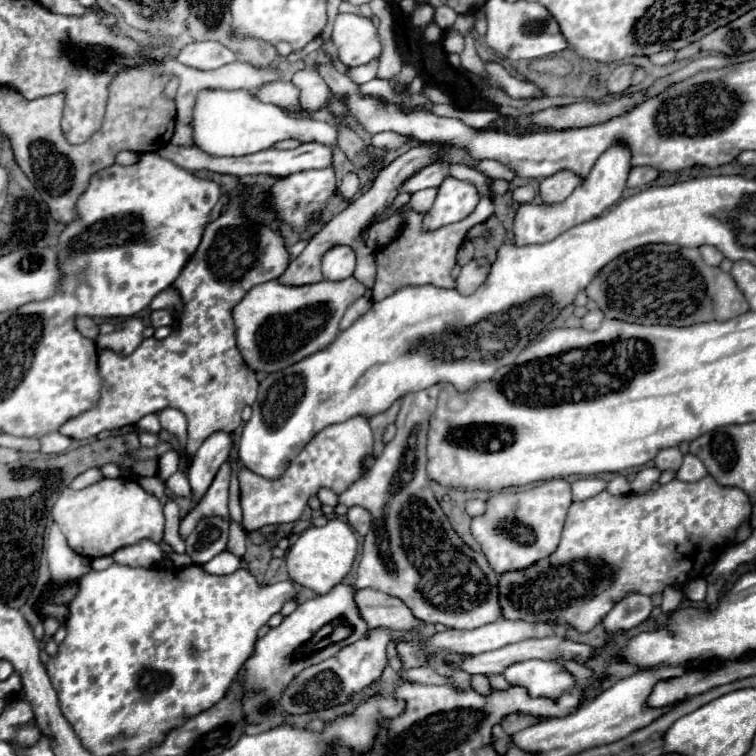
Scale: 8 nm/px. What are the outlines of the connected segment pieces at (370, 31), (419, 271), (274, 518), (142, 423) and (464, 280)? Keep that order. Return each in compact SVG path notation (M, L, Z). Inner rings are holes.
M337 14L333 24L333 40L345 66L361 66L379 58L381 42L375 24L355 14Z
M483 197L469 218L465 218L457 224L439 228L437 232L425 232L421 228L423 214L409 212L407 222L401 228L401 234L391 244L387 244L383 250L377 252L377 282L373 286L373 300L383 300L405 286L431 284L437 288L455 288L455 280L451 278L451 270L455 266L455 254L457 254L459 246L463 244L465 234L477 222L485 222L489 216L493 216L494 209L491 197Z
M353 416L347 422L327 426L321 430L293 460L281 480L265 480L263 476L253 476L245 466L239 468L239 484L241 484L241 510L243 520L241 526L247 532L259 530L263 526L273 524L289 524L297 522L303 514L305 504L319 488L331 488L333 492L343 492L361 476L361 462L373 456L373 432L369 426L369 418Z
M147 414L147 416L143 416L143 418L137 422L137 428L139 428L139 430L145 430L145 432L149 432L149 434L159 434L159 430L161 430L159 416L157 416L157 414Z
M487 258L471 260L469 264L465 264L461 268L459 278L457 278L457 290L461 294L473 294L485 282L485 276L489 272L489 264L491 262Z

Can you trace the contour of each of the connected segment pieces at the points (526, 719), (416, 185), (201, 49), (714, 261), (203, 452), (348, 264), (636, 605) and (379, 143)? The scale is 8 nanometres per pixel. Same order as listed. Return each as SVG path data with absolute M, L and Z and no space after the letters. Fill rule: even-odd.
M509 714L509 718L503 718L505 722L501 724L503 726L503 730L507 732L507 734L513 734L513 732L517 732L517 730L521 730L521 728L527 728L527 726L531 726L533 722L540 722L543 720L541 716L529 716L529 714Z
M435 162L427 168L423 168L421 172L417 172L417 176L411 176L405 182L405 188L401 188L401 192L415 194L415 192L425 190L425 188L439 188L447 176L449 176L449 164L447 162Z
M211 40L211 42L193 42L193 44L185 46L179 52L177 60L191 68L215 70L215 68L235 62L235 54L227 46Z
M701 246L699 252L701 252L703 260L705 260L709 266L719 266L719 262L723 260L723 254L721 254L717 248L713 248L713 246Z
M213 432L197 450L197 454L191 460L191 466L187 470L189 476L189 484L195 492L195 498L201 498L209 484L213 482L213 476L217 474L217 470L221 468L221 464L229 458L229 450L231 450L233 438L229 432Z
M337 246L331 248L325 256L323 256L323 278L325 280L345 280L349 276L353 276L355 270L355 256L351 248L345 246Z
M629 594L621 602L615 604L615 608L605 616L603 628L607 634L617 634L617 632L627 632L641 622L649 618L653 610L653 602L649 596L641 594Z
M379 132L373 136L373 146L375 148L383 148L383 150L397 150L399 146L403 146L405 142L409 142L413 138L405 136L405 134L397 134L397 132Z

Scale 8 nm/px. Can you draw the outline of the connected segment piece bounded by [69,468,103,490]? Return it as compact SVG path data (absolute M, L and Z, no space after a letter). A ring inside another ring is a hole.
M89 468L89 470L85 470L85 472L81 472L69 486L71 488L87 488L87 486L91 486L91 484L95 484L97 480L101 480L103 478L103 474L101 474L101 470L99 468Z

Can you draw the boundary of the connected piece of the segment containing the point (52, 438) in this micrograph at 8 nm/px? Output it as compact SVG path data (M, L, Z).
M53 432L39 440L41 440L41 452L45 452L45 454L59 454L69 448L69 438L61 436L59 432Z

